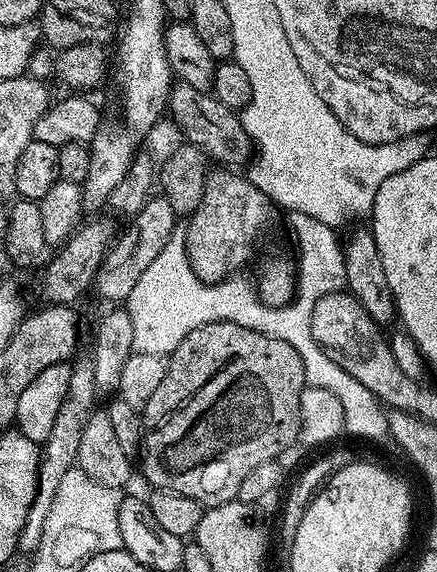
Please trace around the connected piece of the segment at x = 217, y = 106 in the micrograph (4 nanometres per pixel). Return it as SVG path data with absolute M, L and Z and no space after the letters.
M176 83L173 84L172 92L168 94L166 105L170 113L172 109L173 115L180 120L180 129L184 132L183 140L187 144L198 146L213 162L220 161L216 163L223 163L228 167L240 167L236 165L243 166L249 160L254 146L246 135L239 116L212 96L211 92Z

